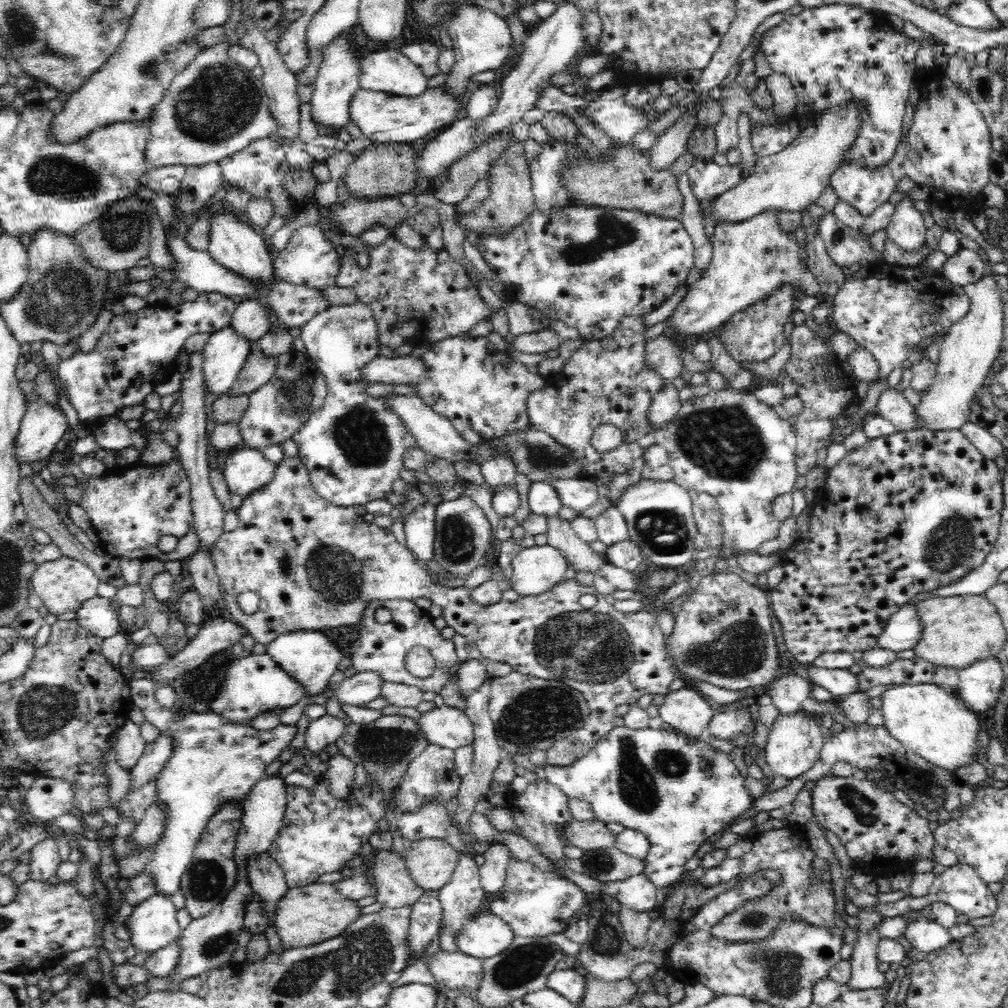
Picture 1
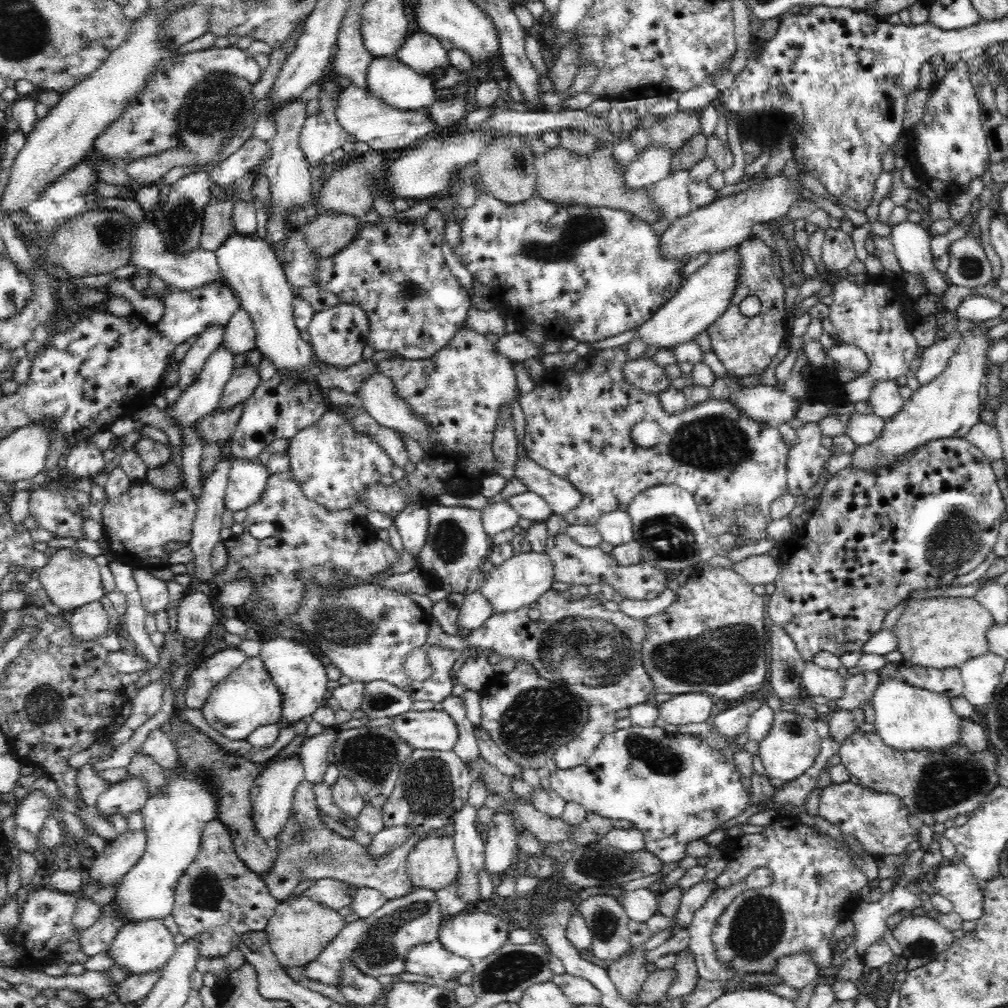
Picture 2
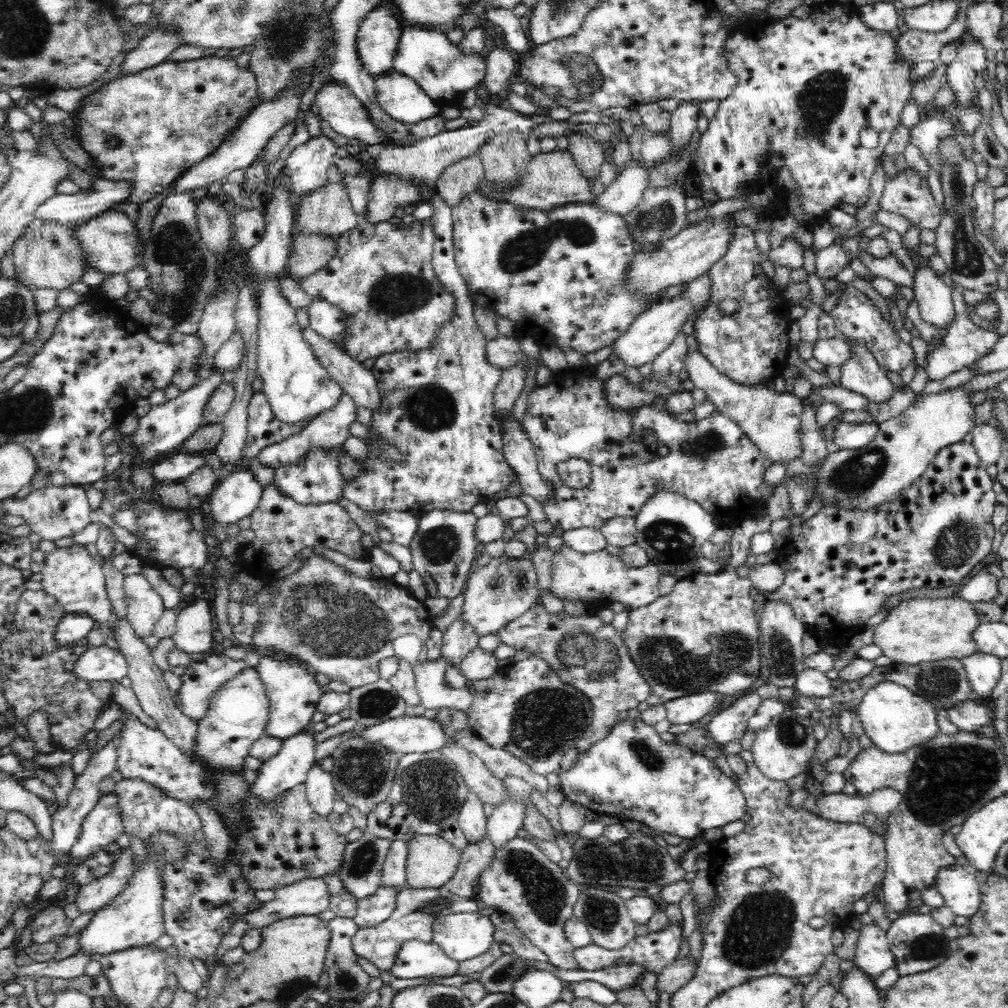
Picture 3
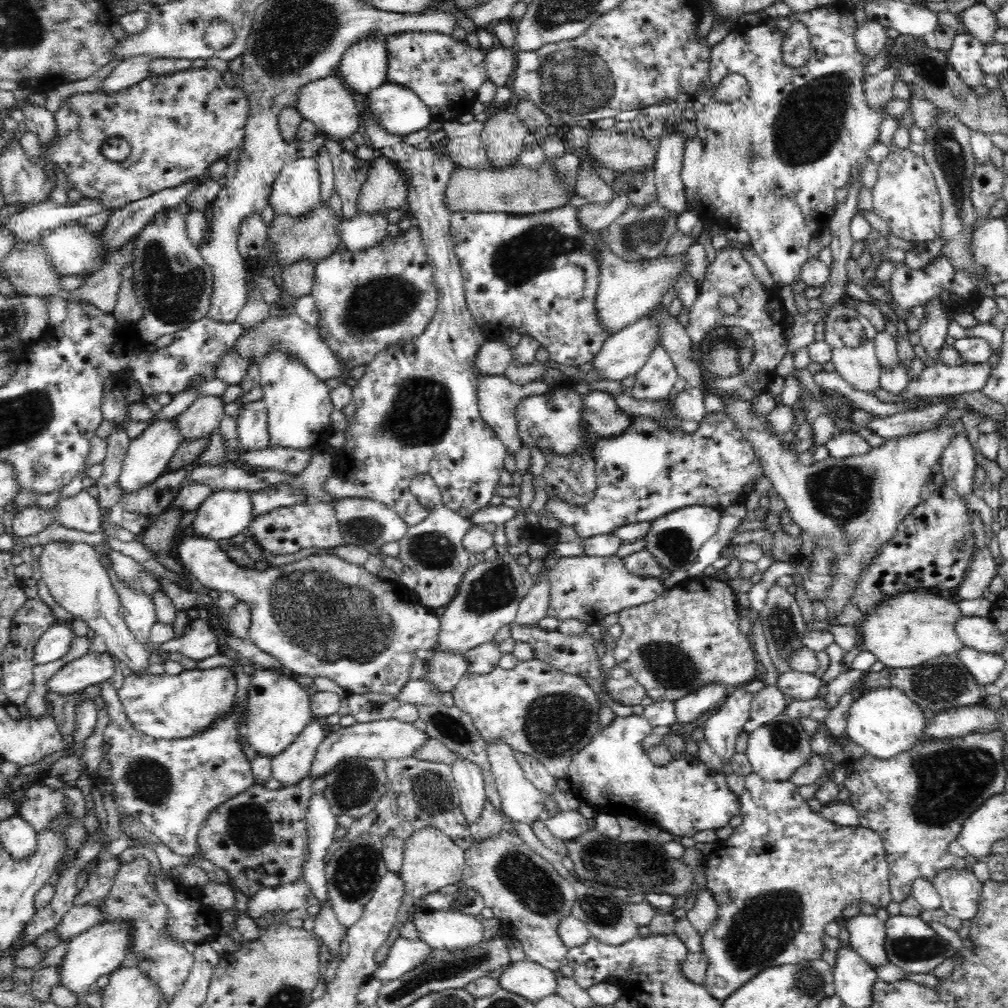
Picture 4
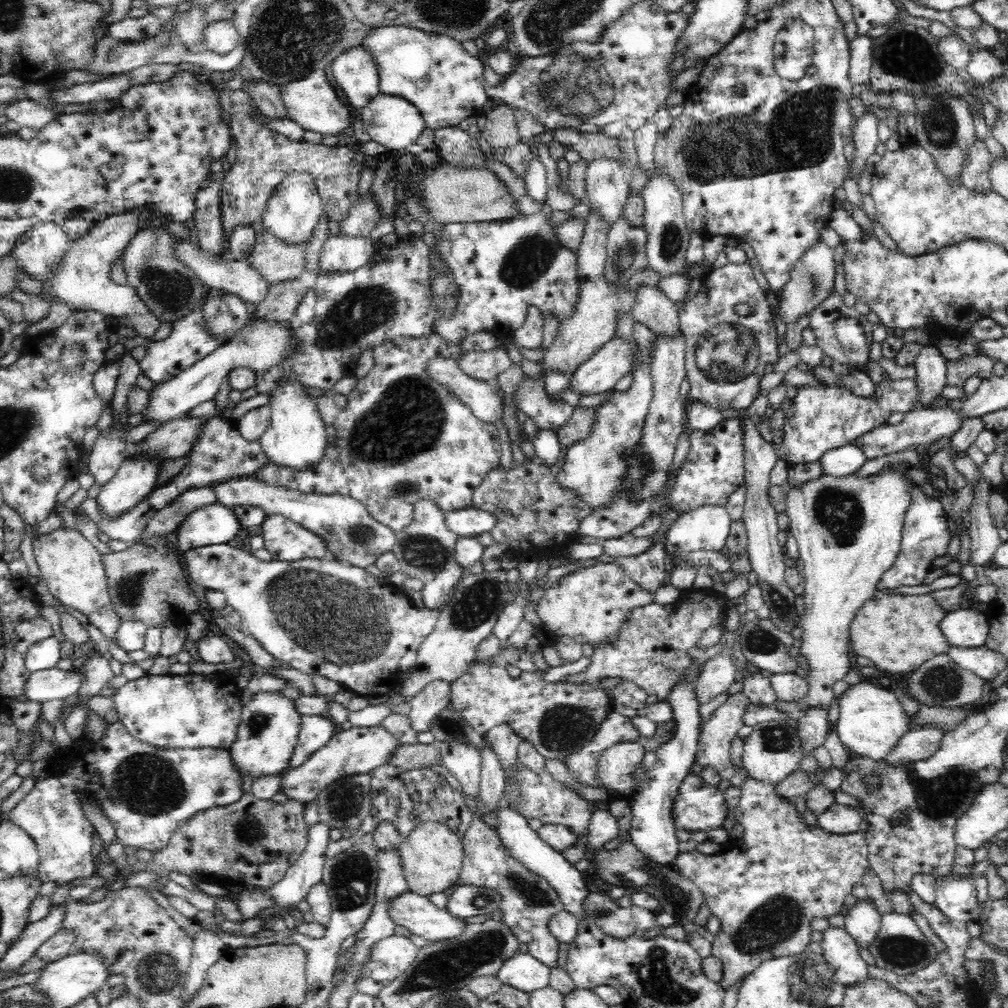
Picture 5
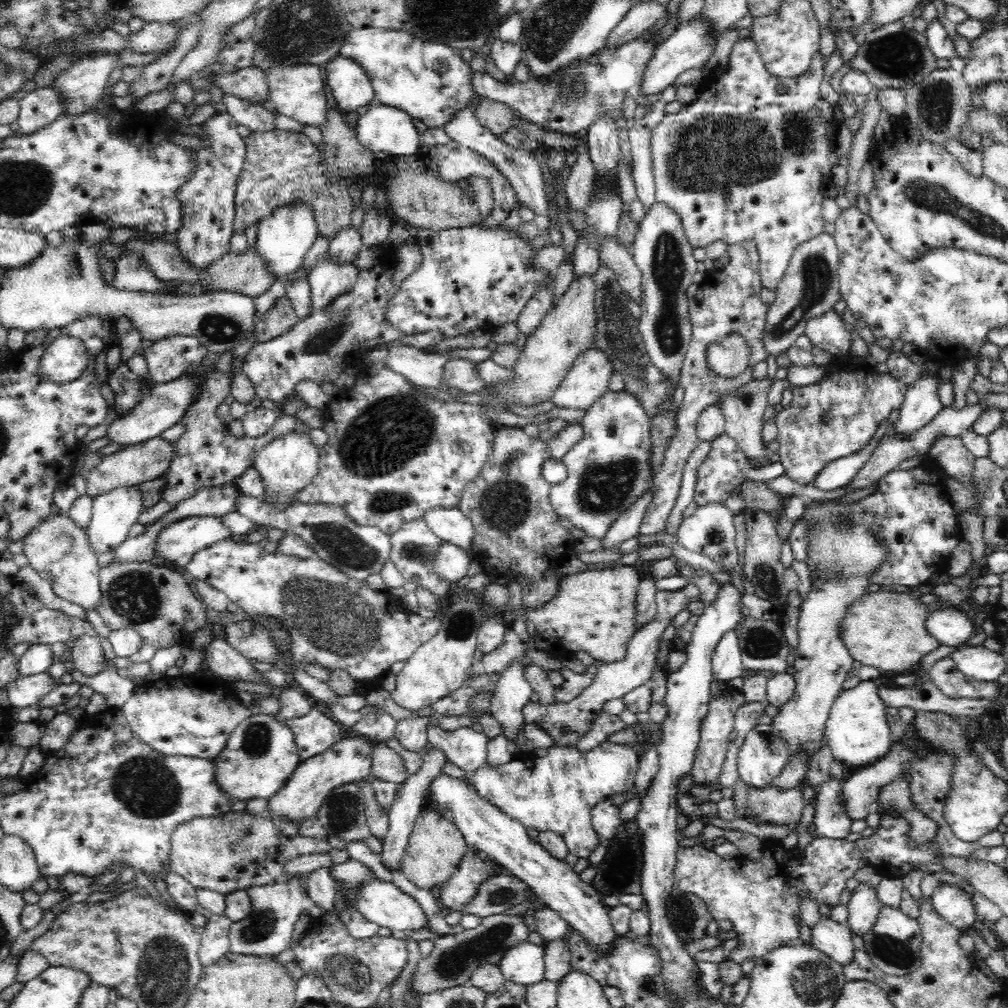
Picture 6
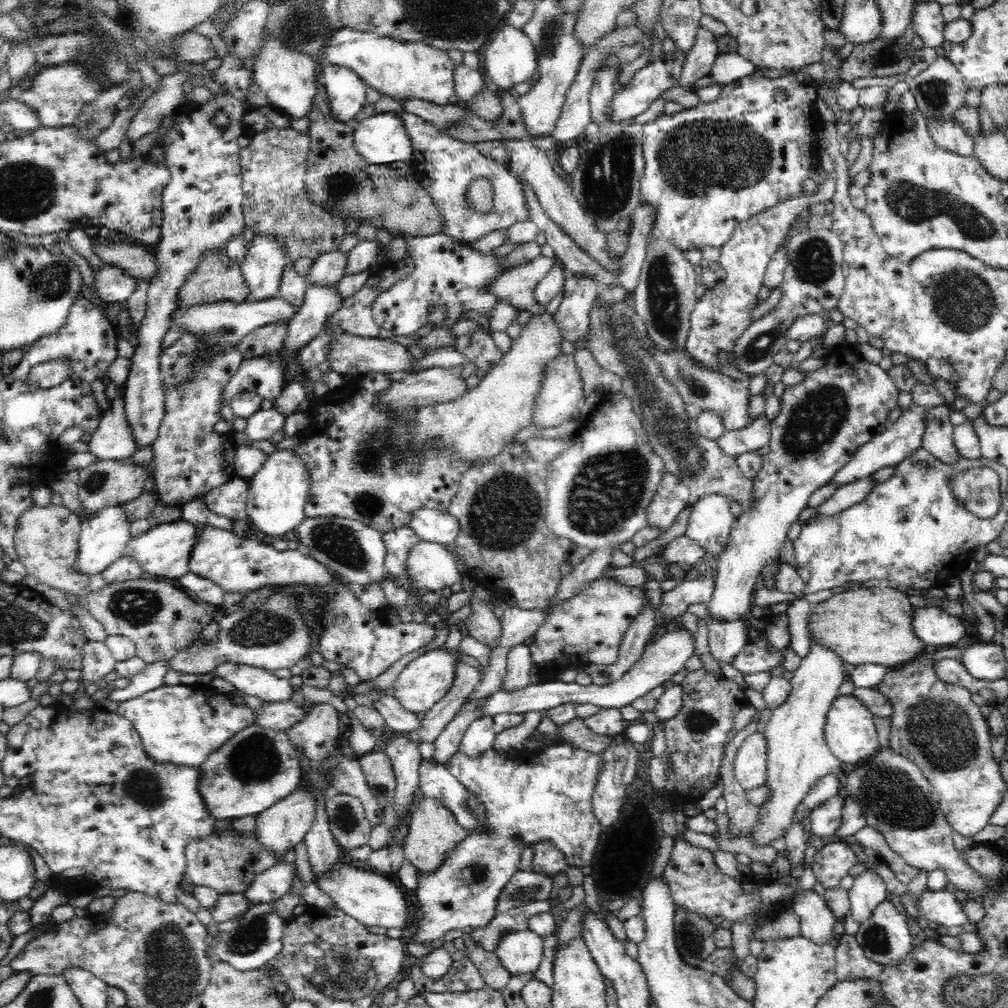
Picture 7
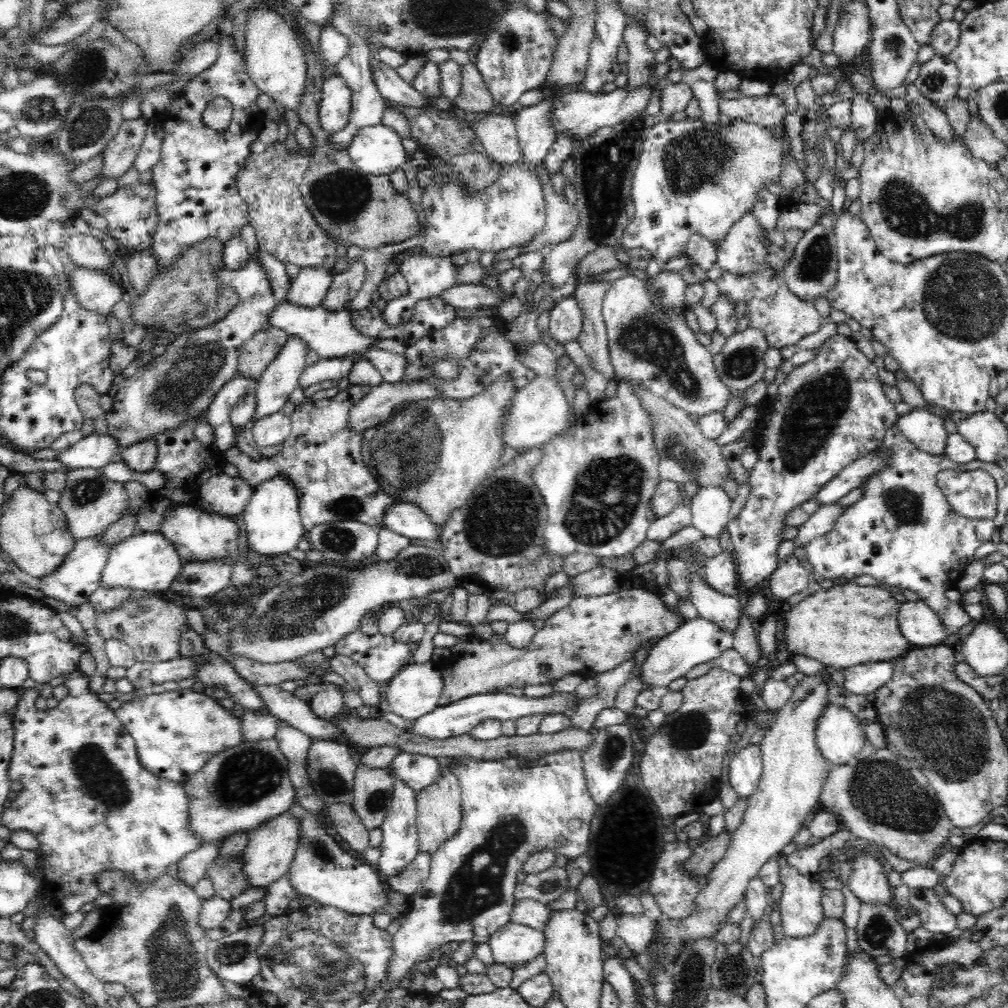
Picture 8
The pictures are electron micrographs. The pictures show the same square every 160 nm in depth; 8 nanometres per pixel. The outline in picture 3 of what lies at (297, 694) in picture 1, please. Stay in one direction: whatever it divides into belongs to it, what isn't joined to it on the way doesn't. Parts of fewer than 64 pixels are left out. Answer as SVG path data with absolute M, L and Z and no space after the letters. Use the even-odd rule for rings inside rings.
M246 667L224 683L210 699L204 718L198 723L196 759L184 755L160 730L150 728L130 713L120 729L120 744L116 769L123 778L144 780L175 800L193 808L198 800L211 801L216 785L210 779L212 770L234 770L244 773L244 759L250 747L264 734L270 716L270 697L256 667Z

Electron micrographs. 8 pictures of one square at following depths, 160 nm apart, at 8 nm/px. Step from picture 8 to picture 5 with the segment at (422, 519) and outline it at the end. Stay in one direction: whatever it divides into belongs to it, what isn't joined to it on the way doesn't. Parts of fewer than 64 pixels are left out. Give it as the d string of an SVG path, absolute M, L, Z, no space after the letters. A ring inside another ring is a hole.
M474 507L462 510L444 511L446 525L458 538L477 537L482 532L490 532L496 526L496 515Z

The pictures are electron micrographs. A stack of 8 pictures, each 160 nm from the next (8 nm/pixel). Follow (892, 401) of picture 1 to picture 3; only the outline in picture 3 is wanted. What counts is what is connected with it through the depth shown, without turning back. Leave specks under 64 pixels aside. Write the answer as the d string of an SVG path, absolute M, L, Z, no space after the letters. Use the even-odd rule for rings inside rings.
M849 340L853 352L846 363L840 364L841 377L839 385L865 396L869 402L886 402L892 398L895 386L888 378L887 371L882 370L878 361L866 345Z

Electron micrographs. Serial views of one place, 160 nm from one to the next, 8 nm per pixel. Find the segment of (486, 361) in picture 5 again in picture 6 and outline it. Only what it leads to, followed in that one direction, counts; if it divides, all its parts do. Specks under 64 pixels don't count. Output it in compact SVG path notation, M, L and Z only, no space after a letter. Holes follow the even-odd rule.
M458 358L457 360L449 360L444 365L444 372L442 377L446 381L446 385L450 389L460 389L460 391L466 392L480 392L486 385L478 369L476 369L476 362L470 362L470 360L464 360L464 358Z

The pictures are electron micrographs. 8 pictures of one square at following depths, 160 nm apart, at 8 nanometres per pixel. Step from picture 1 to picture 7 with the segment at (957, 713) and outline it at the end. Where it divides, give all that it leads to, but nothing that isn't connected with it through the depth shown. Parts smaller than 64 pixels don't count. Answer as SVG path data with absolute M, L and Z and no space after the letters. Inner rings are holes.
M840 695L834 699L827 714L824 738L832 755L846 764L858 764L880 750L872 713L854 695Z

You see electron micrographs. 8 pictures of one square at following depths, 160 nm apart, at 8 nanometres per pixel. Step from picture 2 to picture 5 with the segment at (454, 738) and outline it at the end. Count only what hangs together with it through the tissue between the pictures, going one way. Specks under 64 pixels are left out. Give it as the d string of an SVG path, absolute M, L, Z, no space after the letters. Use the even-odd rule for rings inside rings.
M382 725L351 727L349 730L338 729L337 732L332 735L332 738L323 747L320 747L320 750L312 754L311 758L308 758L307 762L304 762L304 764L295 770L284 773L280 791L286 794L288 800L306 805L311 801L316 801L318 794L320 794L324 788L328 788L332 782L340 780L340 778L354 776L354 774L371 773L376 770L376 768L380 768L380 766L388 763L388 760L391 758L391 755L395 754L398 746L400 746L400 741L398 741L398 739L394 737L394 734L388 731L388 729L382 727Z

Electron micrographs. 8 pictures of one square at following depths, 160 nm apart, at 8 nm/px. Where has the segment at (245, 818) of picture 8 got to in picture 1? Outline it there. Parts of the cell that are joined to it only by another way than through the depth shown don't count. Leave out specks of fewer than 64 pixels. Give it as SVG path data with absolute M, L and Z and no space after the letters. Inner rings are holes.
M320 630L288 631L269 642L266 645L266 653L270 654L282 670L288 671L290 677L304 685L304 695L308 696L321 693L328 688L328 679L338 670L338 664L345 655L336 641Z

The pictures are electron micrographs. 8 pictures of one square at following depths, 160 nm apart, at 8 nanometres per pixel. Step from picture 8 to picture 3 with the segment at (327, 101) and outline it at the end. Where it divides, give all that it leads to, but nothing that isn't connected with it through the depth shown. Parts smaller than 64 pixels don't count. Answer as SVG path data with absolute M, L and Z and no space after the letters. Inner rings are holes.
M377 6L361 22L356 40L358 57L373 78L392 69L403 27L388 6Z

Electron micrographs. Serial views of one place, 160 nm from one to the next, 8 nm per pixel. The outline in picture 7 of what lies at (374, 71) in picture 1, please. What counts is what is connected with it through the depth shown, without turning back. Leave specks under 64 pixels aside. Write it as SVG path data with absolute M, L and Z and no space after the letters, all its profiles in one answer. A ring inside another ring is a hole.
M376 113L356 122L353 127L354 147L366 163L388 165L412 160L411 138L398 113Z

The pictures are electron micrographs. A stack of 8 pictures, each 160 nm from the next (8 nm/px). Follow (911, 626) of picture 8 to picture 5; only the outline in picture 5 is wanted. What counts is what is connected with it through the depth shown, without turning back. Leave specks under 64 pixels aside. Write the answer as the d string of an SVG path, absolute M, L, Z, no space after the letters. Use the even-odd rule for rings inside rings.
M973 609L950 611L940 620L940 629L950 646L960 648L981 647L989 634L987 616Z

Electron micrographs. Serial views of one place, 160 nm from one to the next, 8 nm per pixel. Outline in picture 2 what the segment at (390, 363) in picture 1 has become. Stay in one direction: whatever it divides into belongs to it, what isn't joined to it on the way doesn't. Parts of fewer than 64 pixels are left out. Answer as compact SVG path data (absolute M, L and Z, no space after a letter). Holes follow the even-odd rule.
M232 232L228 235L228 238L220 245L218 250L215 250L217 256L217 263L221 269L225 283L233 290L236 296L239 298L239 302L243 310L246 310L256 330L256 345L257 350L261 355L266 357L268 361L274 364L276 371L290 371L298 372L294 379L296 381L314 381L318 382L321 388L321 392L326 392L326 388L335 386L347 393L355 393L362 382L366 378L370 378L372 374L378 373L378 365L374 360L364 360L354 364L352 366L346 366L346 368L334 368L333 366L324 365L322 361L318 360L318 355L314 351L314 347L310 342L304 342L300 336L300 330L298 330L296 322L294 321L294 293L292 287L286 279L284 273L283 264L276 257L274 249L268 245L266 239L254 235L242 235L238 232Z

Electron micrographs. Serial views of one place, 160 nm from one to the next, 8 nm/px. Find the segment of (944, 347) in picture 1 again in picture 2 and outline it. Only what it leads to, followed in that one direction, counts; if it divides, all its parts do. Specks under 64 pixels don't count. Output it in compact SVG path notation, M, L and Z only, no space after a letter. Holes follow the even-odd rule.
M974 326L964 331L964 338L947 367L927 385L919 387L904 403L903 410L886 421L884 431L870 444L856 446L852 469L889 469L917 446L939 438L964 437L980 421L980 386L985 380L988 354L991 350L988 328Z

